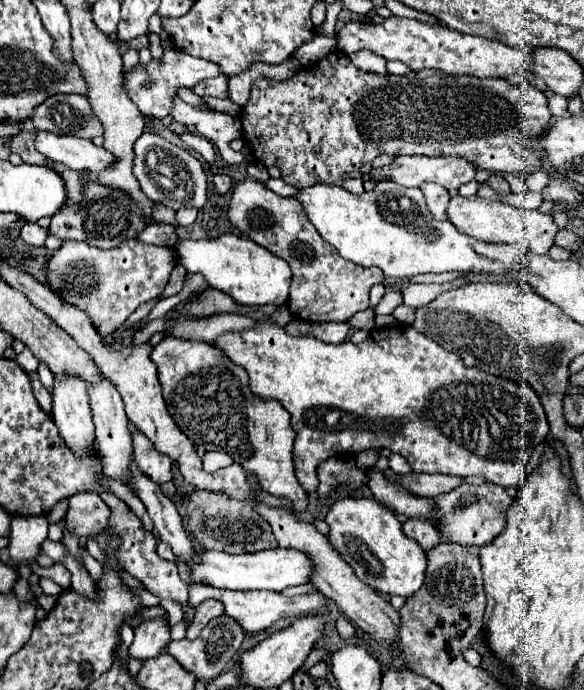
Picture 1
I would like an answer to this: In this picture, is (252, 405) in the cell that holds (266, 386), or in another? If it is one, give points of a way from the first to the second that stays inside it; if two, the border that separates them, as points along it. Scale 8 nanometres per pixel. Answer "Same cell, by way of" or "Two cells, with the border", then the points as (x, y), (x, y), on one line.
Two cells, with the border (234, 364), (241, 366), (247, 372), (250, 390), (255, 395), (258, 395), (258, 398), (261, 398), (262, 400), (277, 400), (291, 414), (291, 420)

